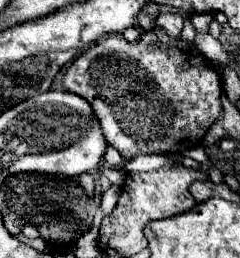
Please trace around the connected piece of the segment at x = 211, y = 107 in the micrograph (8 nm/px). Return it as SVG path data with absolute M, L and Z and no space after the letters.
M147 30L137 42L127 42L121 34L101 38L73 60L63 76L63 88L85 98L93 106L95 118L101 122L105 140L129 160L137 152L143 154L179 154L205 136L207 128L221 116L221 76L209 66L195 44L171 38L163 30Z

